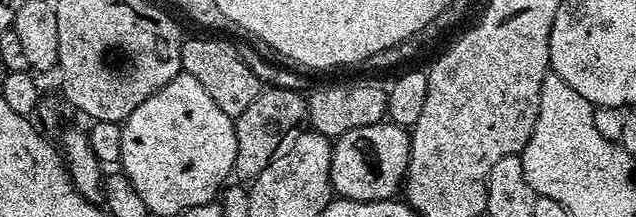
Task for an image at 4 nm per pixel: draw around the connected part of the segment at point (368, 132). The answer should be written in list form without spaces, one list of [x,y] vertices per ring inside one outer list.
[[[381,121],[374,125],[350,129],[332,145],[330,181],[339,198],[354,201],[382,201],[391,199],[401,190],[408,173],[408,158],[412,136],[398,123]]]

